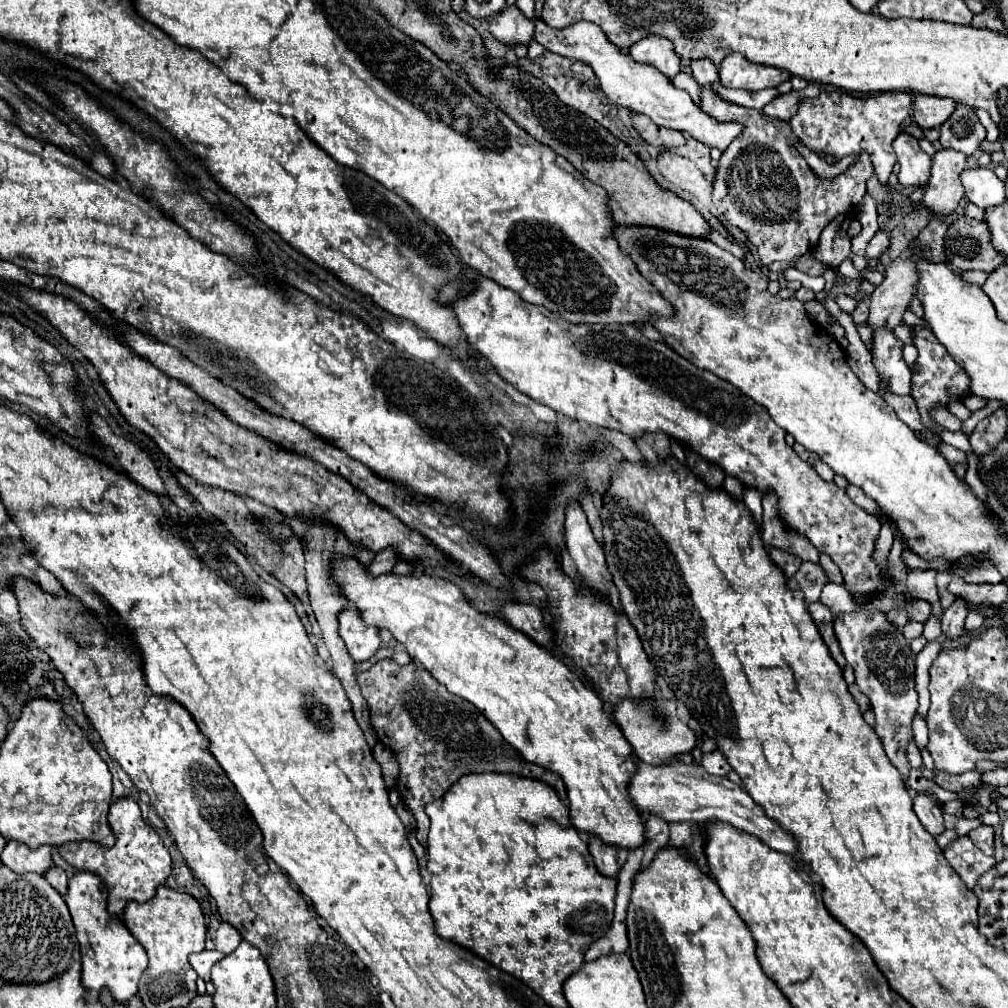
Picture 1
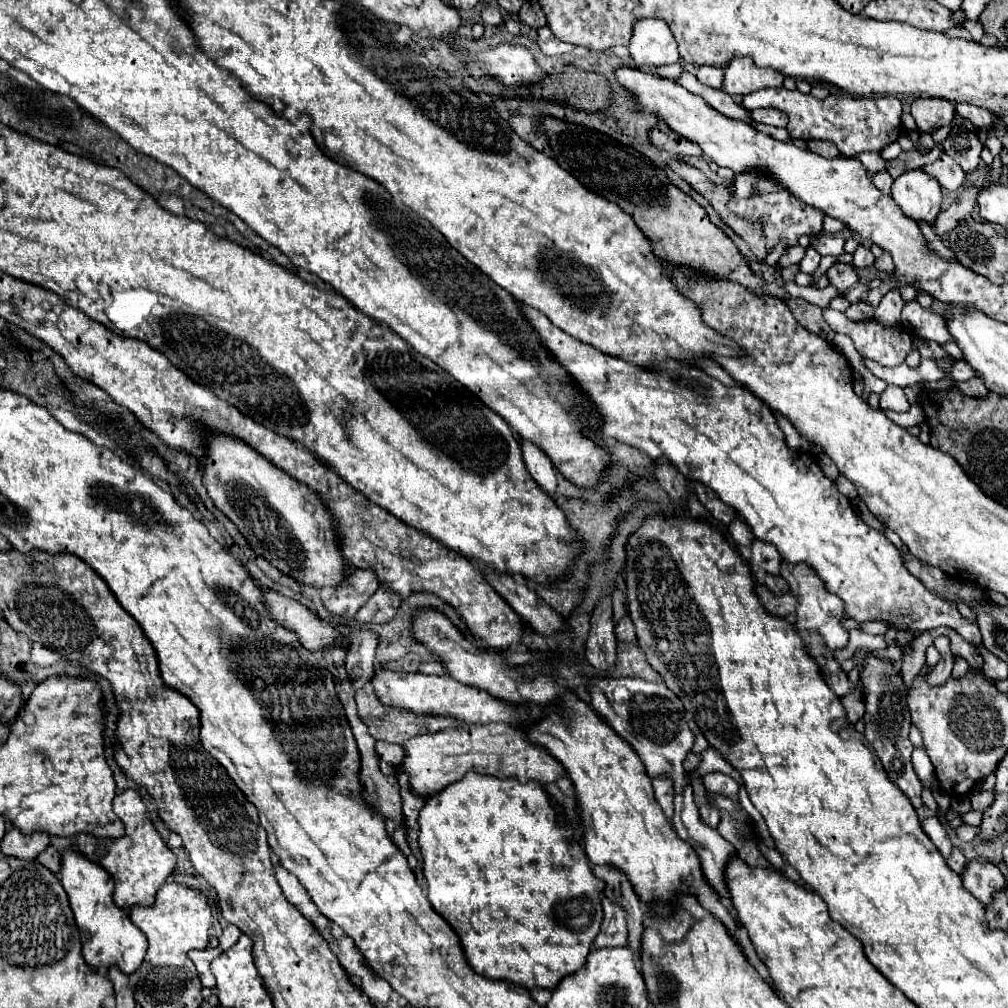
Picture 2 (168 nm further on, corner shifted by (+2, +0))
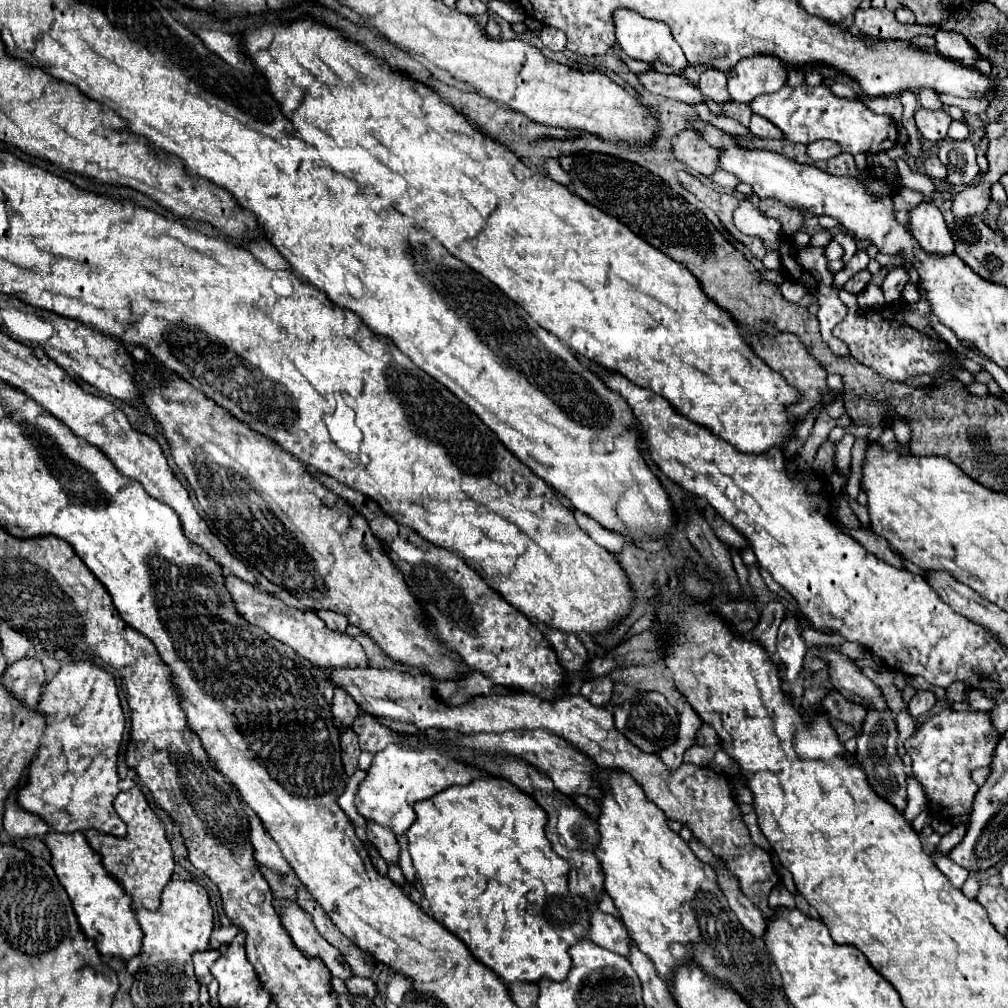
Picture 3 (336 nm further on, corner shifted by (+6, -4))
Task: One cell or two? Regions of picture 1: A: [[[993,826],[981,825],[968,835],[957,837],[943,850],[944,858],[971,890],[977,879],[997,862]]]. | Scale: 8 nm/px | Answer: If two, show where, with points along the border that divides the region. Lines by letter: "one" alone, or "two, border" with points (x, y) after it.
A: two, border (966, 836), (984, 853), (994, 856)

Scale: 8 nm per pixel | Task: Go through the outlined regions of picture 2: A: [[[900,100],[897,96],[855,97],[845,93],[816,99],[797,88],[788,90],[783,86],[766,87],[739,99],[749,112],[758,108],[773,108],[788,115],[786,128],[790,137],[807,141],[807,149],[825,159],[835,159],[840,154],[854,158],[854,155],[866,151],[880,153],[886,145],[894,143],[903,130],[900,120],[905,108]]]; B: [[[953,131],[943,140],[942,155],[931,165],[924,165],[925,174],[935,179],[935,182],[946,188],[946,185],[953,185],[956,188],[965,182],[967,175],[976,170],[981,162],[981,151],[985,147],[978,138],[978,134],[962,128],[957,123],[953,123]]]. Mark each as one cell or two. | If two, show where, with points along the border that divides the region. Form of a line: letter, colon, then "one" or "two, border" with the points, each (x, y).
A: two, border (807, 142), (811, 138), (829, 140), (837, 146), (841, 153)
B: two, border (942, 152), (945, 152), (966, 175)

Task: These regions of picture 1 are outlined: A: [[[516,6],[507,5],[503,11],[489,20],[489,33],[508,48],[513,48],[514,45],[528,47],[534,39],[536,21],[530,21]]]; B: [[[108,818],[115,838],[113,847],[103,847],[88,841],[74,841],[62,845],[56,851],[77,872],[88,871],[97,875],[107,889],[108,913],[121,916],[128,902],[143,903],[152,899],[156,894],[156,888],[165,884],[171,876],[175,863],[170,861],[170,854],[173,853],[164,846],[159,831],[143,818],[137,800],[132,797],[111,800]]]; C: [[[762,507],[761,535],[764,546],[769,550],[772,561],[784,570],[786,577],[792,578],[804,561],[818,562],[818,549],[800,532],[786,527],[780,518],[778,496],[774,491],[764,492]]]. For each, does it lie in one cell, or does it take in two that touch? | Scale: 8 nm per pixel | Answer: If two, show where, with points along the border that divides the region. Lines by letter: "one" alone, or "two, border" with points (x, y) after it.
A: one
B: one
C: two, border (768, 549), (770, 547), (778, 547), (788, 550), (802, 561)

